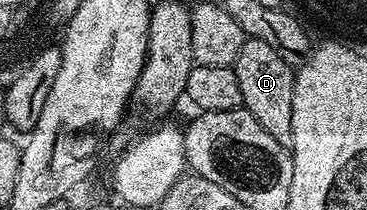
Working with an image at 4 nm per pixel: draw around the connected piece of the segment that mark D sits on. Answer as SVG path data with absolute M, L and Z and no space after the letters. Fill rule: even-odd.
M249 37L242 44L234 63L238 88L242 88L242 106L256 117L258 124L288 144L292 141L292 101L294 100L294 70L288 67L287 57L275 45Z

